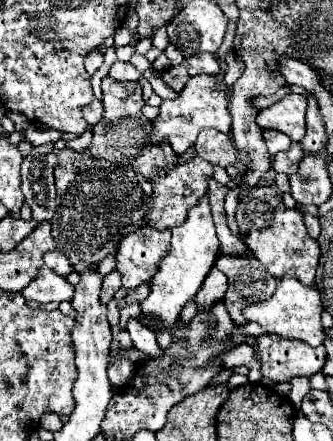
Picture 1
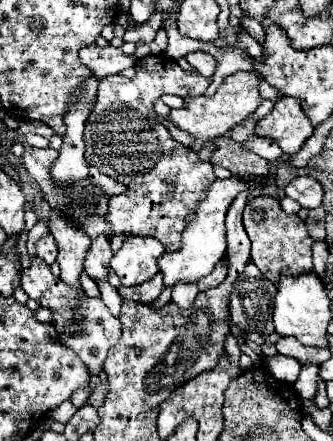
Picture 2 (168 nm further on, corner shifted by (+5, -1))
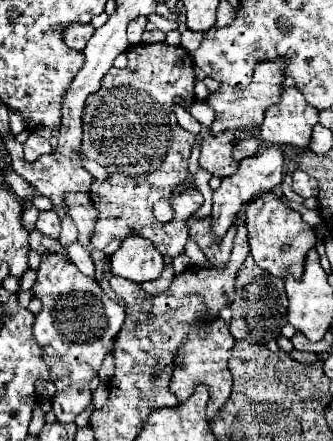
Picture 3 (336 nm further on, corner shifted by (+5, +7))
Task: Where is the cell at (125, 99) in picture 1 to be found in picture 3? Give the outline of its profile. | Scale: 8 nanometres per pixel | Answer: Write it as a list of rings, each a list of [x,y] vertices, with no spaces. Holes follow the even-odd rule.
[[[166,42],[130,46],[126,56],[128,66],[124,70],[112,68],[104,76],[100,90],[86,100],[82,118],[82,158],[98,162],[108,172],[104,182],[94,180],[90,188],[90,200],[98,208],[98,224],[94,226],[90,248],[104,250],[114,238],[124,240],[138,234],[148,238],[162,256],[174,258],[184,252],[188,242],[184,220],[204,204],[198,190],[172,194],[186,180],[190,150],[196,142],[194,134],[176,122],[172,110],[178,98],[188,106],[194,100],[194,62],[182,46],[170,46]],[[158,200],[172,202],[176,212],[172,222],[156,222],[152,206]]]

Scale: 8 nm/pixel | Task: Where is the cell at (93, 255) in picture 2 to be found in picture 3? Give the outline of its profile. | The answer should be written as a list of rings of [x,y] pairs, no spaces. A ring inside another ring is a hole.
[[[70,194],[66,196],[66,208],[70,208],[70,218],[78,226],[78,242],[90,250],[90,236],[92,228],[96,224],[96,208],[92,206],[92,200],[88,194]]]

